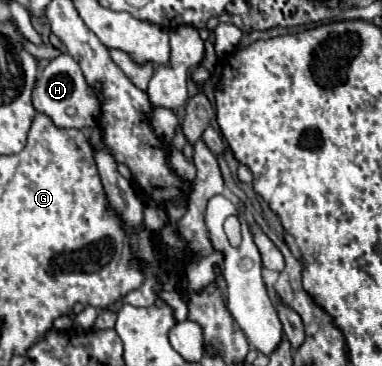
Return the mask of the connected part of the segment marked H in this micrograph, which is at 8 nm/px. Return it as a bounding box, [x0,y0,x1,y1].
[33,54,99,128]

